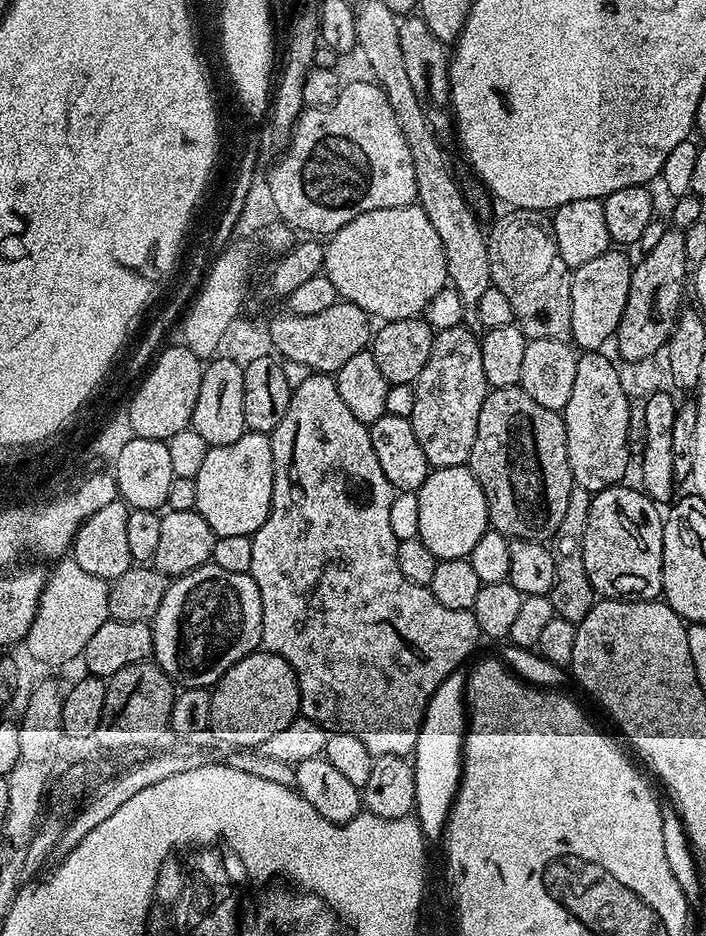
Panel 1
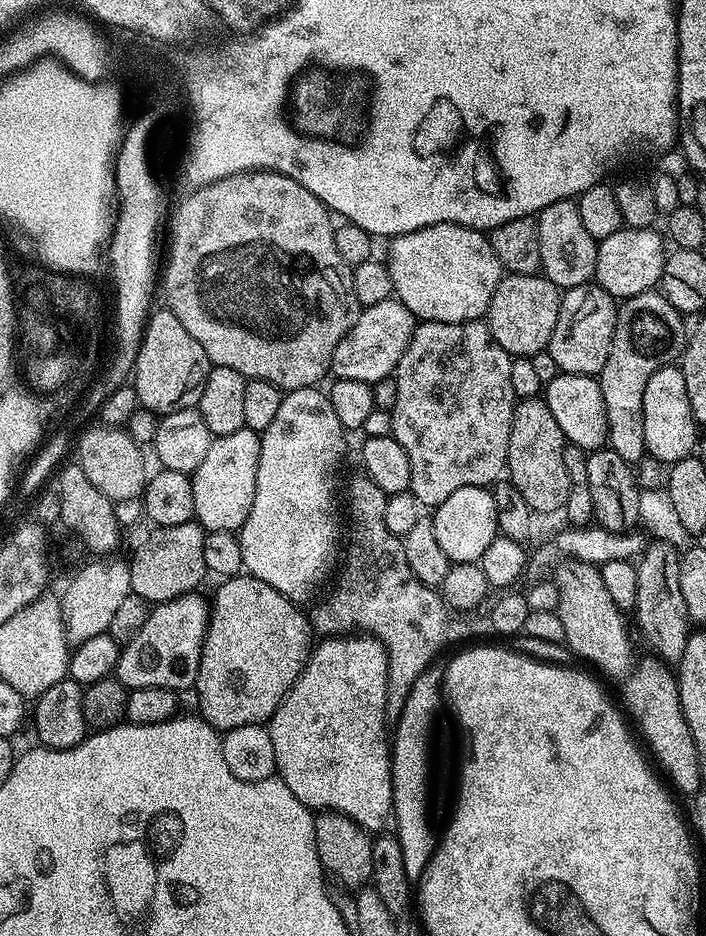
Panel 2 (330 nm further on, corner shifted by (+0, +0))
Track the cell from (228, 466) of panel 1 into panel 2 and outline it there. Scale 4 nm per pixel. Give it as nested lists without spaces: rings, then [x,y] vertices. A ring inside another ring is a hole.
[[[246,427],[213,439],[210,450],[206,450],[206,458],[202,458],[202,466],[191,473],[195,519],[201,528],[208,532],[236,532],[244,525],[250,506],[254,506],[259,453],[259,435]]]

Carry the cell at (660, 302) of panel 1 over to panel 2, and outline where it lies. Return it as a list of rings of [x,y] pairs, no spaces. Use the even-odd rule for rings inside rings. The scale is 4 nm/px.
[[[651,290],[625,299],[616,309],[616,325],[610,346],[610,358],[606,358],[606,366],[602,366],[602,370],[598,373],[598,379],[608,419],[607,447],[611,448],[614,454],[618,454],[618,458],[622,458],[633,466],[639,464],[640,459],[648,451],[646,426],[644,425],[646,382],[650,382],[650,378],[658,370],[675,365],[684,353],[686,339],[686,320],[685,324],[684,320],[685,317],[665,298],[663,291],[660,290]]]

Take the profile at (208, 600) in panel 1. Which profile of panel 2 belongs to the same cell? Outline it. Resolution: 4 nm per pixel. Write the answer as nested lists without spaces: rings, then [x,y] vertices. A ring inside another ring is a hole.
[[[187,592],[186,595],[168,600],[165,604],[155,605],[148,613],[146,626],[142,626],[142,630],[138,630],[138,634],[129,644],[123,645],[120,660],[116,663],[115,679],[129,690],[146,686],[158,686],[173,690],[191,689],[196,683],[209,615],[209,601],[203,600],[196,592]]]

